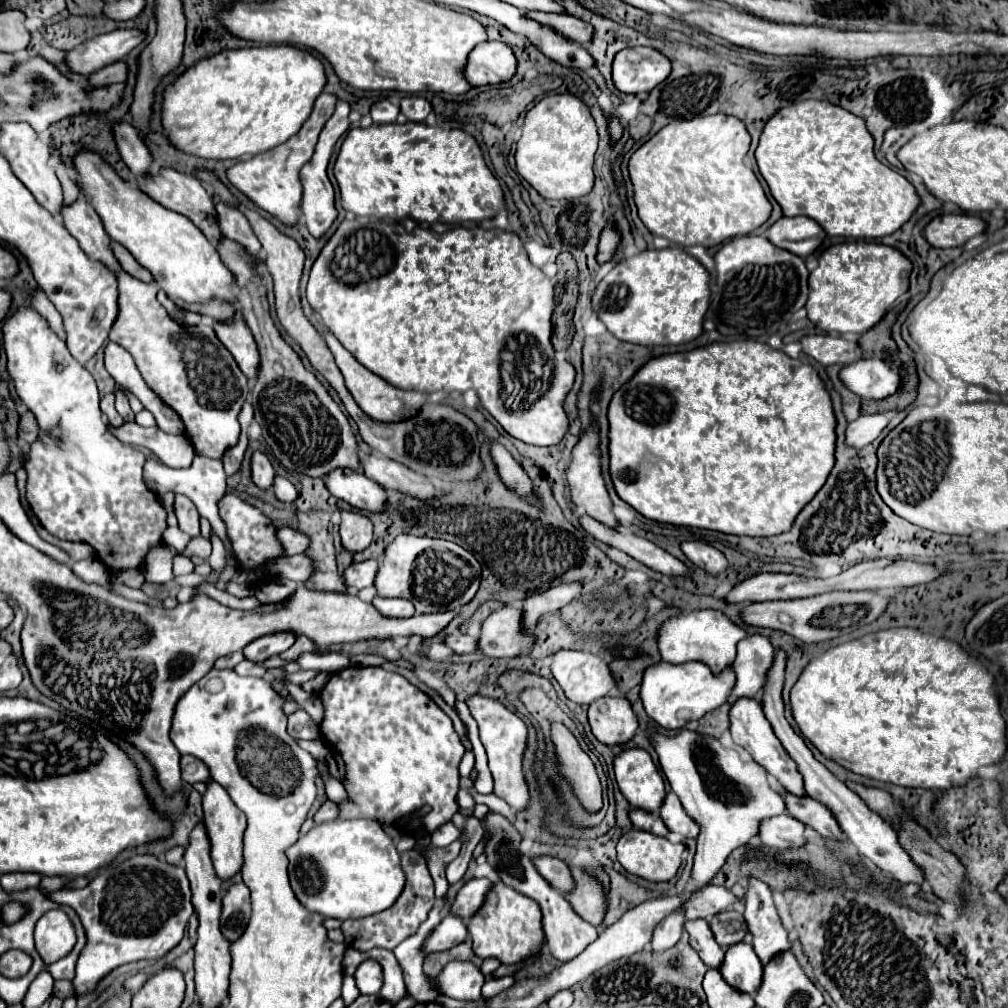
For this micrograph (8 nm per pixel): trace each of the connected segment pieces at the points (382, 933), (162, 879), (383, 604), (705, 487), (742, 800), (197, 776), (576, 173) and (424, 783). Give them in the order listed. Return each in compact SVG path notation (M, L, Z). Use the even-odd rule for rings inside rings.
M414 850L402 854L402 870L406 874L406 886L400 894L400 898L384 912L360 920L344 920L340 930L344 934L344 944L356 950L372 950L372 948L386 948L394 950L404 938L416 934L420 924L428 918L428 912L432 910L436 898L434 898L434 882L428 872L428 866L420 854L414 854Z
M134 856L120 866L114 866L112 870L106 870L102 876L96 876L86 888L79 890L60 889L48 894L47 897L58 904L72 906L86 930L88 944L82 950L78 964L76 964L76 978L74 988L76 994L90 994L98 986L98 982L112 970L116 970L122 964L130 964L136 960L158 960L164 954L168 954L174 946L180 944L184 938L188 918L194 912L190 904L190 886L184 868L180 866L168 866L158 862L154 856Z
M376 596L372 600L372 604L380 610L380 614L388 614L390 618L408 618L416 614L416 608L410 600L402 600L402 598L382 598Z
M736 340L736 342L714 342L708 346L700 346L690 352L674 352L648 360L636 374L612 396L608 406L608 452L610 452L610 478L616 494L630 504L642 516L674 524L674 526L692 526L706 528L724 534L736 536L774 536L788 530L796 518L796 514L812 500L816 490L826 482L828 470L832 470L834 462L834 442L836 442L836 418L832 414L832 402L828 392L824 390L822 380L810 364L802 364L786 356L780 350L770 348L768 344L754 340Z
M648 728L648 732L672 792L680 798L686 814L700 826L692 880L698 888L704 888L724 866L732 850L758 836L764 820L786 812L784 796L770 786L768 772L760 764L744 760L738 750L722 746L714 736L686 728L674 736L658 734L654 728Z
M182 756L180 758L180 768L182 768L182 780L186 780L190 784L212 780L208 766L204 766L204 762L200 762L194 756Z
M552 94L526 112L522 136L516 144L518 174L546 200L572 200L594 186L594 154L598 128L588 106L572 94Z
M350 666L334 672L330 680L320 688L318 698L324 706L320 722L320 734L328 742L332 752L344 760L346 774L342 784L348 798L338 802L338 818L370 818L384 826L398 826L404 834L416 836L420 830L432 834L444 822L458 812L458 764L464 754L464 746L452 728L452 720L416 686L396 672L386 672L372 666ZM430 804L432 810L424 816L416 816L422 806Z

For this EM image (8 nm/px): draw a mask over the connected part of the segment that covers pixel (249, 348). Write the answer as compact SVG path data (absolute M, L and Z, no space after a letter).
M236 310L236 316L232 320L214 322L214 332L220 342L230 350L244 376L248 380L254 380L260 370L260 354L256 340L242 318L242 312Z

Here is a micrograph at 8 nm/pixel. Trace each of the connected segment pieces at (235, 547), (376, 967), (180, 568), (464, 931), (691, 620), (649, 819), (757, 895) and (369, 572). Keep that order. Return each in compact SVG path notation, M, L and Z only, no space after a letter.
M224 494L218 502L218 508L220 508L220 518L226 524L226 534L240 570L258 572L264 570L268 562L284 556L284 546L276 538L276 526L262 510L242 500L238 494Z
M364 960L356 974L356 986L360 990L360 994L378 994L380 988L382 988L382 966L376 962L376 960Z
M174 556L173 559L173 573L175 576L192 574L194 572L194 564L184 558L184 556Z
M448 914L440 924L438 928L428 936L426 944L424 944L424 950L426 952L440 952L440 950L450 950L454 948L456 944L464 942L468 936L468 926L462 918L458 916L452 916Z
M696 610L690 614L680 614L670 618L660 628L658 648L660 656L666 662L682 664L682 662L702 662L706 664L712 674L720 674L724 668L730 668L736 658L736 644L744 640L748 634L744 628L734 624L724 612L720 610Z
M632 808L630 812L630 820L636 828L640 830L646 830L646 832L652 832L656 836L668 836L670 830L664 826L662 818L658 812L644 812L644 810L636 810Z
M750 880L744 900L746 900L744 918L752 934L754 952L758 954L762 964L768 964L774 956L792 948L788 932L778 918L778 912L772 902L772 892L764 882Z
M364 560L364 562L352 564L344 572L344 584L348 588L354 588L354 590L362 590L366 586L374 586L374 578L376 578L378 566L380 566L378 560Z

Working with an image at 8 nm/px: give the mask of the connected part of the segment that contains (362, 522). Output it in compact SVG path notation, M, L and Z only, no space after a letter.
M342 510L342 524L340 524L340 536L342 544L350 552L360 552L370 546L372 542L372 530L374 524L368 516L352 510Z

